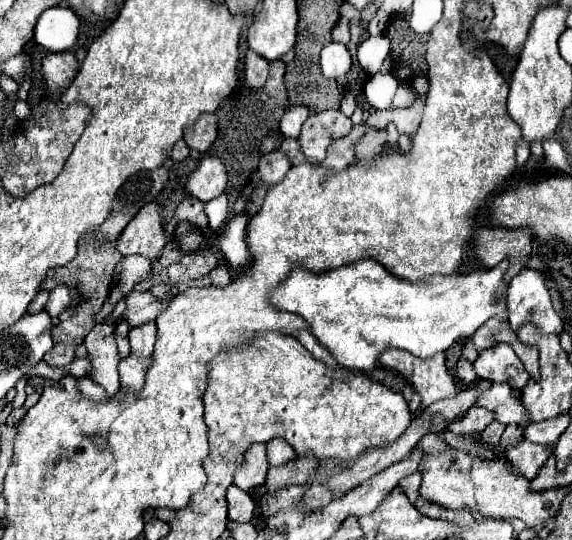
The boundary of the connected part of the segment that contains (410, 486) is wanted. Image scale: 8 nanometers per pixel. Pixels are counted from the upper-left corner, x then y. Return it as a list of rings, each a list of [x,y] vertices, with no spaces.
[[[416,471],[416,473],[412,473],[410,477],[406,477],[406,479],[402,479],[402,483],[398,483],[398,487],[402,489],[402,493],[414,503],[420,495],[418,495],[418,489],[420,489],[420,481],[422,481],[422,475]]]

